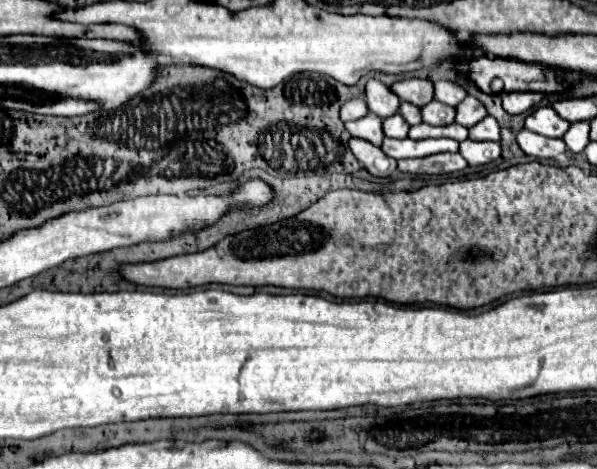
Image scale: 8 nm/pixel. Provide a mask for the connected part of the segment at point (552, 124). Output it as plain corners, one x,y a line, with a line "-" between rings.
538,106
526,118
526,128
548,138
562,138
564,132
568,132
570,122
562,120
552,106

